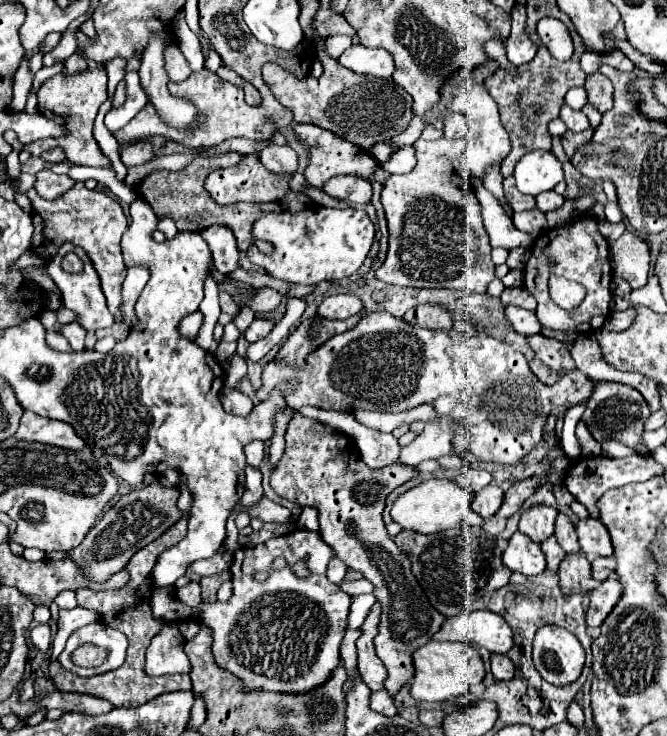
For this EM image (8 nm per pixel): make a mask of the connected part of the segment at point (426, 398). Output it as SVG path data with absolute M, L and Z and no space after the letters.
M389 312L365 314L355 328L329 338L317 350L309 352L303 366L293 368L289 364L279 364L275 358L267 362L263 366L263 386L257 390L257 398L263 402L273 388L295 382L295 390L285 396L285 402L295 410L311 404L339 412L405 412L455 392L453 368L445 352L449 346L451 336L443 330L413 326L389 316Z

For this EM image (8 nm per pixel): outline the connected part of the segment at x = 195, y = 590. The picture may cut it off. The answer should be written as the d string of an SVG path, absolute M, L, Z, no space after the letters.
M189 582L187 586L177 590L177 598L185 606L199 606L201 604L201 586L197 582Z

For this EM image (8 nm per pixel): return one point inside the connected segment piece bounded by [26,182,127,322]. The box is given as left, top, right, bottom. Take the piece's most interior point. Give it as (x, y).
(88, 218)

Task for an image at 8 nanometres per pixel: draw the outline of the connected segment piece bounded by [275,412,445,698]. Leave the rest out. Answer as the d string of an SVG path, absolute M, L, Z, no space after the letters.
M299 412L293 416L287 428L285 442L284 454L275 466L275 492L299 506L317 508L321 538L329 542L337 558L341 558L349 568L363 572L363 576L373 582L373 594L383 606L379 634L373 642L377 656L387 668L383 686L393 698L399 694L405 682L413 678L413 652L427 644L445 620L429 604L427 596L411 574L411 562L407 554L391 540L381 518L385 498L397 486L417 476L417 472L415 468L405 468L399 462L379 470L367 468L359 458L355 442L347 434L339 432L337 444L335 428L309 420Z

